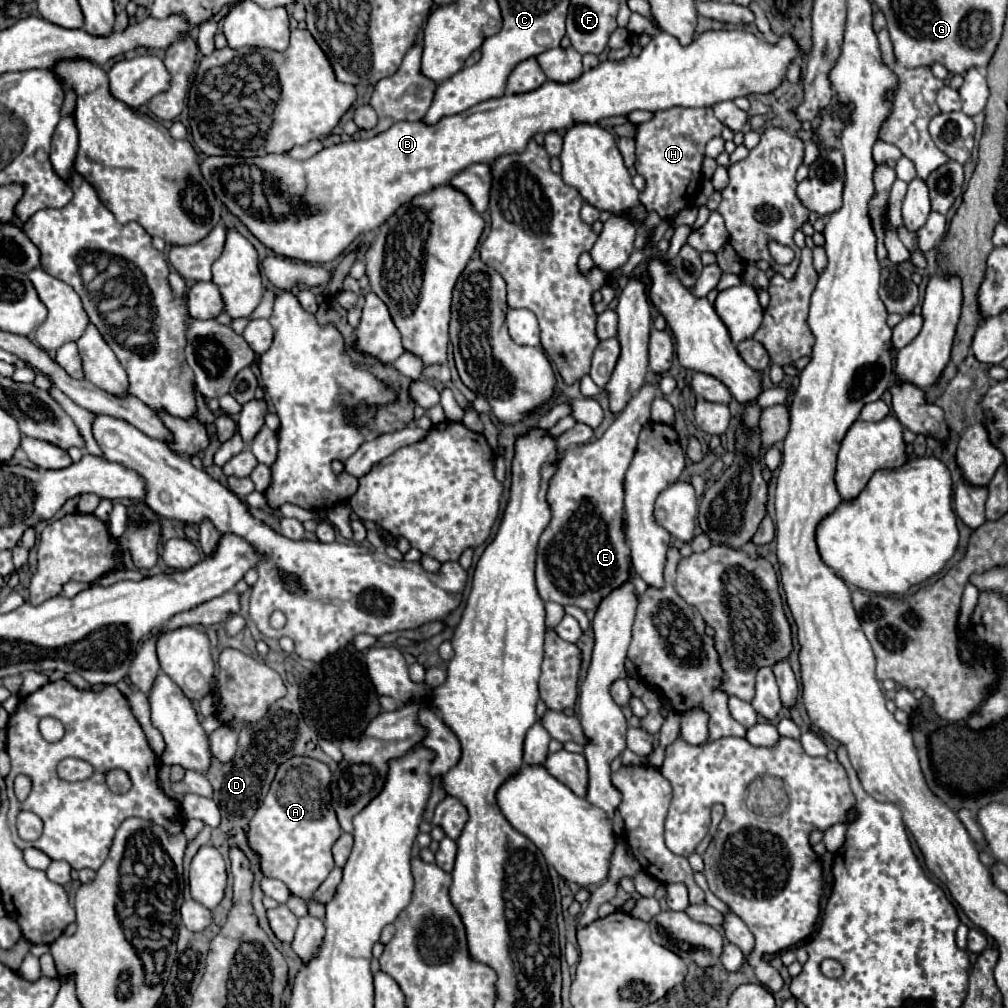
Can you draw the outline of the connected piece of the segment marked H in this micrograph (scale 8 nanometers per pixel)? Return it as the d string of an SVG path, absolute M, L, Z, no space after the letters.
M669 108L655 112L655 118L637 126L637 174L645 178L645 190L639 200L647 212L657 212L663 220L691 206L701 180L705 144L719 136L723 124L715 120L711 108Z

